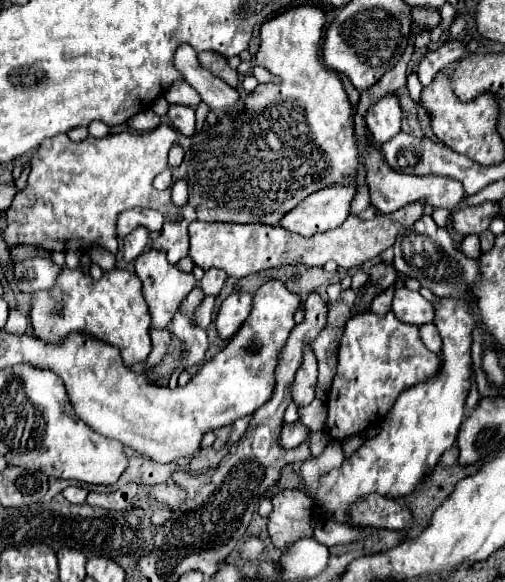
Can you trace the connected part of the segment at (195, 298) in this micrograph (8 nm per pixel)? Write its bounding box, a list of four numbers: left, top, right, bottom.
[181,286,203,314]

